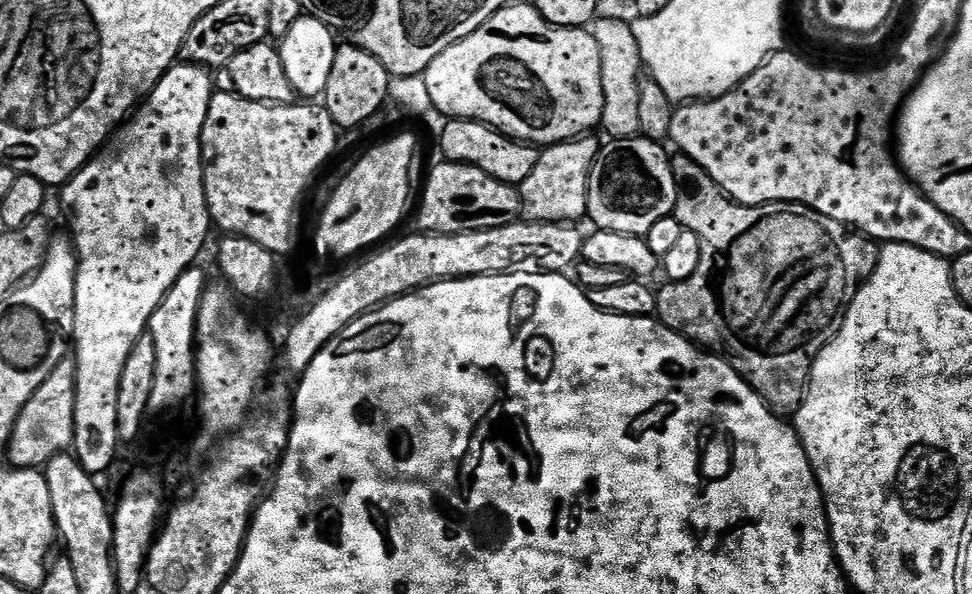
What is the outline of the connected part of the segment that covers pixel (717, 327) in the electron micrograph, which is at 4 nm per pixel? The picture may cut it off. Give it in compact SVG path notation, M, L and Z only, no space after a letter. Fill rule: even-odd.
M677 151L671 157L672 173L676 179L676 221L683 226L684 231L698 234L698 242L702 242L702 259L698 262L698 270L690 274L690 278L665 283L664 289L656 292L656 316L661 324L670 330L679 332L688 340L695 342L699 347L717 355L727 362L741 378L764 399L765 404L781 418L791 417L799 410L804 400L804 394L808 386L808 379L812 373L812 363L816 361L816 355L832 341L836 335L836 329L844 320L852 299L856 296L856 289L868 279L868 275L876 268L880 257L880 248L877 241L868 239L863 232L855 231L846 224L839 224L834 218L826 218L826 214L818 214L813 208L804 204L739 204L731 200L690 158L686 153Z

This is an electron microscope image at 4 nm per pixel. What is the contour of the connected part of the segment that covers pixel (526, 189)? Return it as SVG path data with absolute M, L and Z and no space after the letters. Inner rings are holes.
M585 134L574 140L547 145L540 152L530 178L518 185L522 212L528 220L543 224L580 222L588 215L588 171L596 161L598 143L595 135Z

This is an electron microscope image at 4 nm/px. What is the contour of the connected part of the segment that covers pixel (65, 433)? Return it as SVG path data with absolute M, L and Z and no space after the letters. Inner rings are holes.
M66 358L34 390L30 402L18 414L18 422L11 425L7 463L13 468L43 469L53 458L67 453L76 439L76 362Z

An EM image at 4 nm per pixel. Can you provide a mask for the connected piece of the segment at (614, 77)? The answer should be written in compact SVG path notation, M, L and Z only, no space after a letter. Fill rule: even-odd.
M597 17L590 31L598 42L599 58L602 60L603 118L600 123L601 127L605 128L611 139L631 139L641 133L638 102L643 69L641 50L638 49L637 39L634 38L632 25L622 20Z

